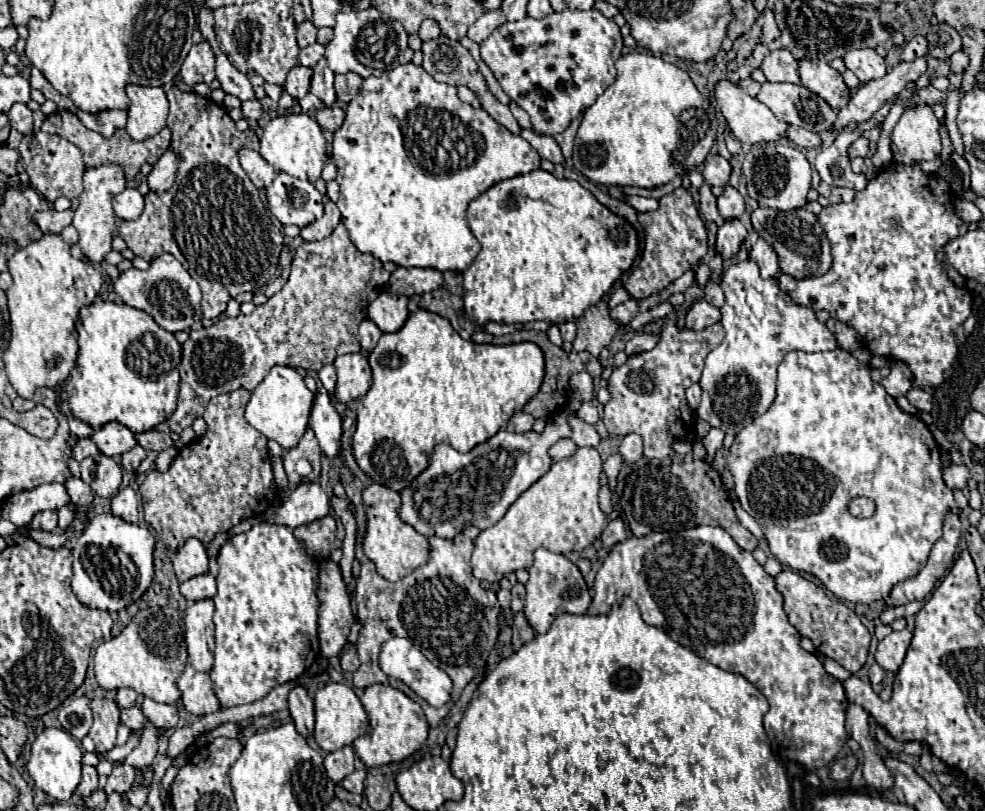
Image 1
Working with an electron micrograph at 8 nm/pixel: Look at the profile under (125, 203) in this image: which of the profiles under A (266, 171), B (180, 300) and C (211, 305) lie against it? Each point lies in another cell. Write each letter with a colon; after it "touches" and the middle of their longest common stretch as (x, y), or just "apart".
A: apart
B: apart
C: touches (138, 216)

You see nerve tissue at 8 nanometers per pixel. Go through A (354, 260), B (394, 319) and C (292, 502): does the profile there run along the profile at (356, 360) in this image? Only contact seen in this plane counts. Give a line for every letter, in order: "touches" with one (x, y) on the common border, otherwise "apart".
A: touches (345, 353)
B: apart
C: apart

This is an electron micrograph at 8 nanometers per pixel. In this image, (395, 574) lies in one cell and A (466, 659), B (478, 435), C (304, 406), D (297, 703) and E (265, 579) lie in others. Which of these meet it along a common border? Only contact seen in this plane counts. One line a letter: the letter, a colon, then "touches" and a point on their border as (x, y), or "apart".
A: touches (405, 575)
B: touches (386, 487)
C: apart
D: apart
E: apart

